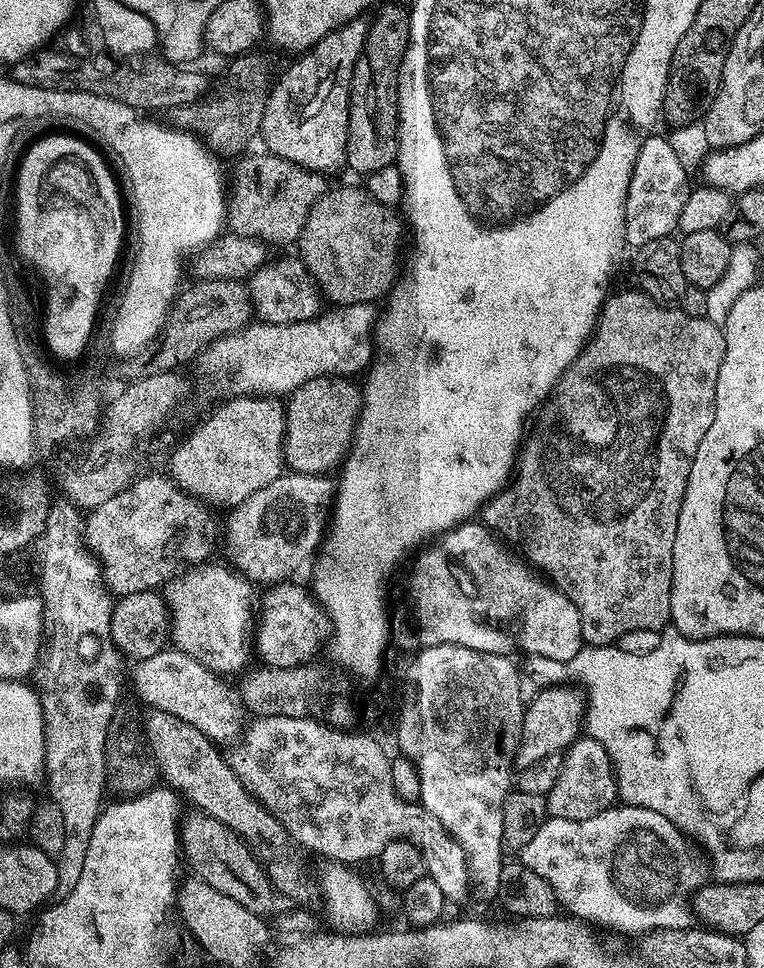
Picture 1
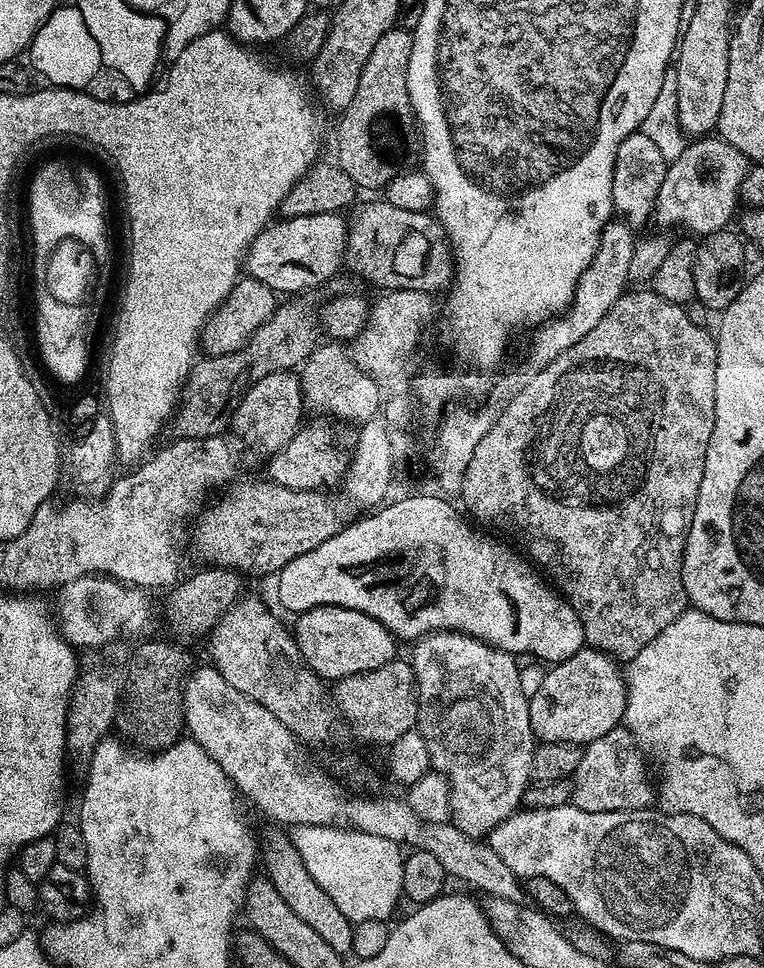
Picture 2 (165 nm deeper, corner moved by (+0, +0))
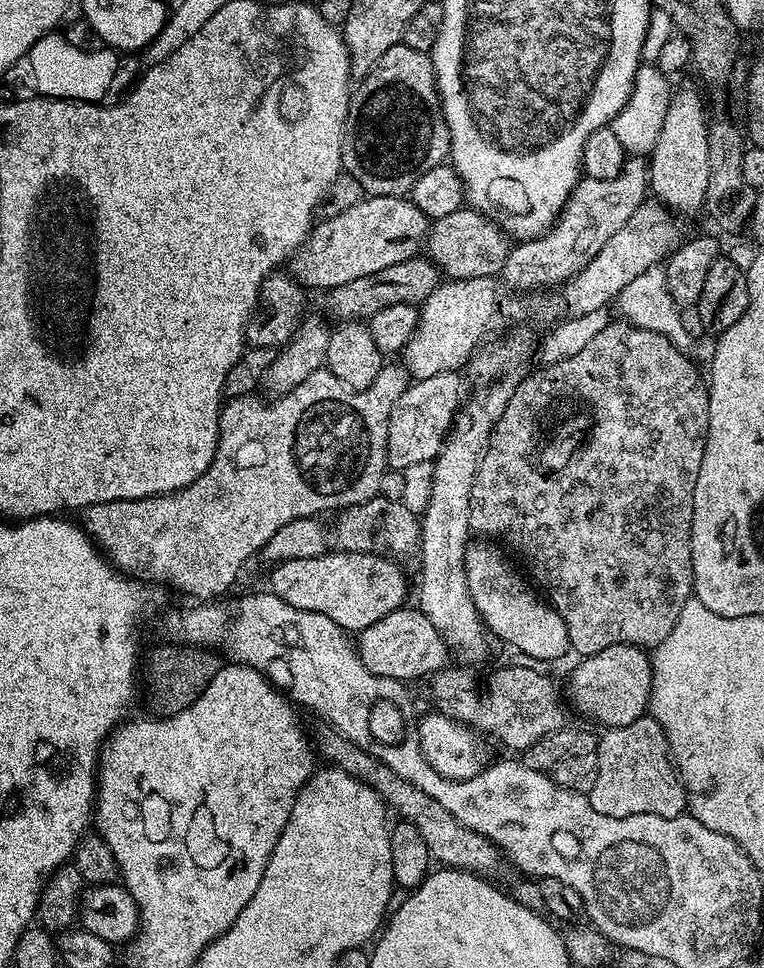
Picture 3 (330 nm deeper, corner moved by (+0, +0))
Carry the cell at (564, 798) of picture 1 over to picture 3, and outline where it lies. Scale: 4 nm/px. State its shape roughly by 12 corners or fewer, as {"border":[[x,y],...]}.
{"border":[[645,714],[599,737],[590,806],[685,815],[668,738]]}

